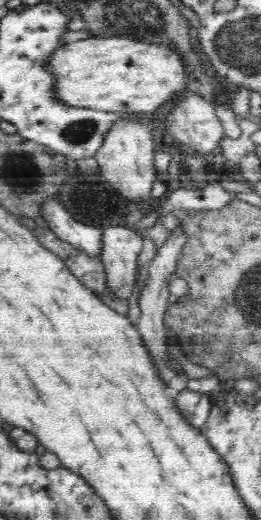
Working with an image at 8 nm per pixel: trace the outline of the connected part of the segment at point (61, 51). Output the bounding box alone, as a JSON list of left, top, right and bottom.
[47,36,187,112]

